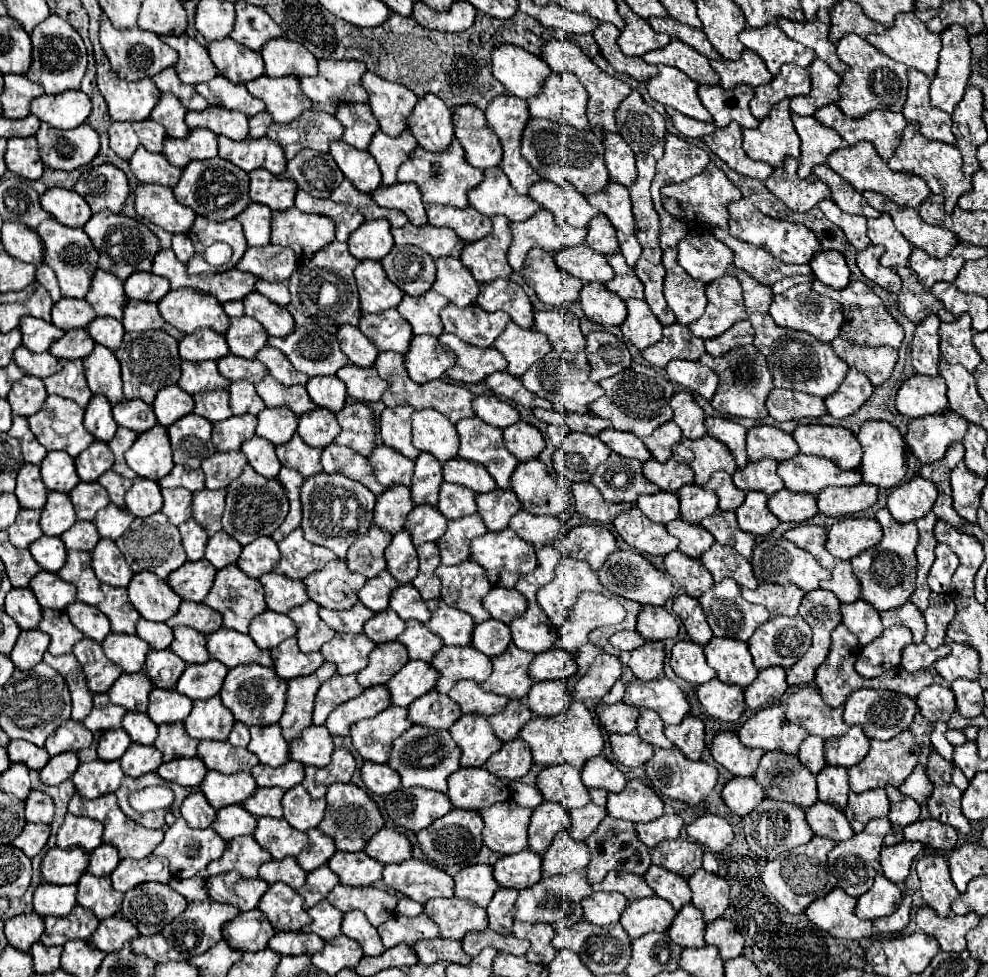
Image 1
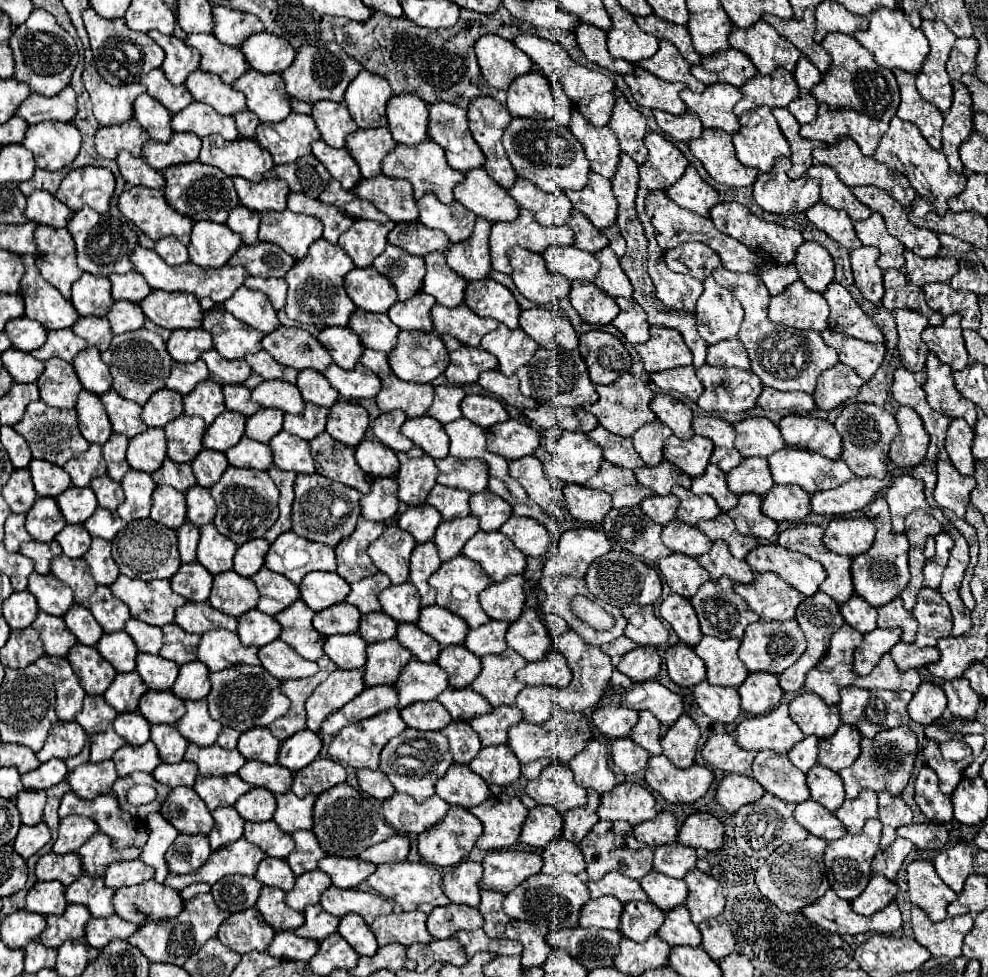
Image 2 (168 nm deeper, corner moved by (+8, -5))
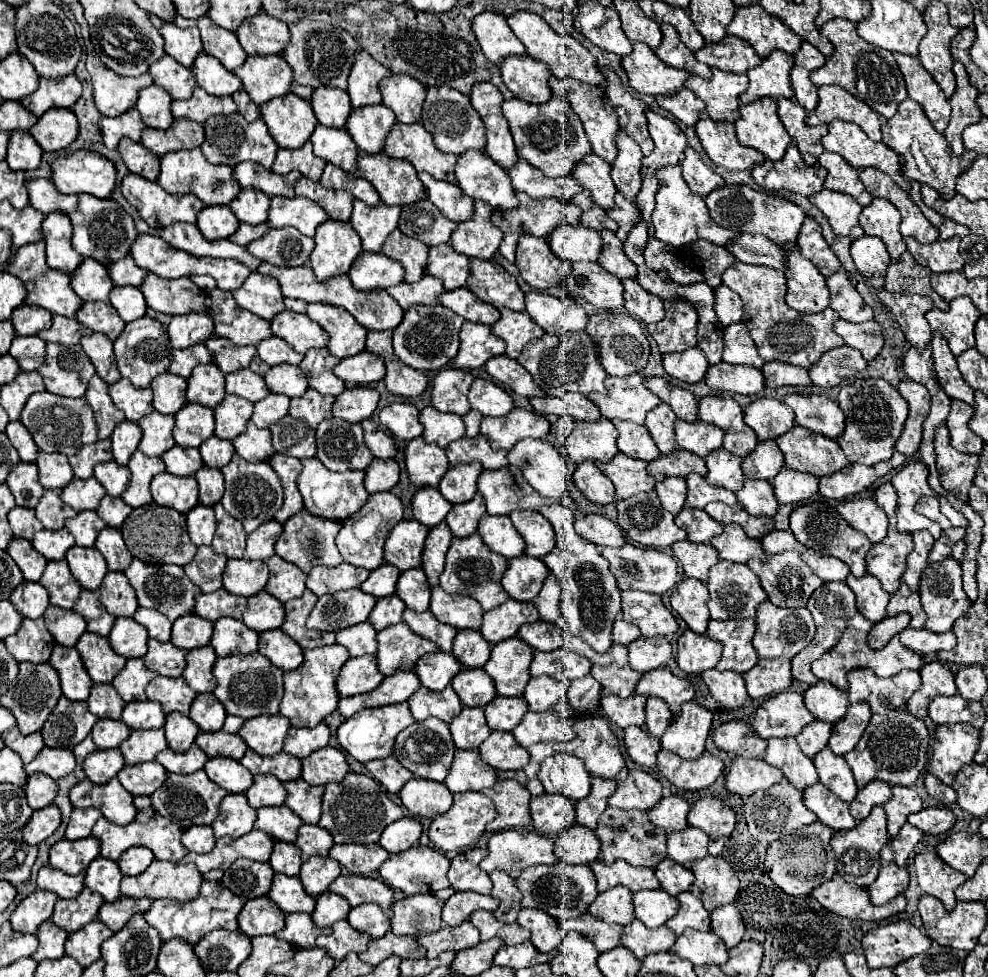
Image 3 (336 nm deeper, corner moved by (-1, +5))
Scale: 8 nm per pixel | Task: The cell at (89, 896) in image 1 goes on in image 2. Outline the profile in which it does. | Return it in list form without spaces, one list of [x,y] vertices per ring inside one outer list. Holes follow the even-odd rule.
[[[80,876],[66,888],[68,904],[84,904],[94,918],[108,918],[114,914],[112,908],[114,890],[104,884],[104,878]]]

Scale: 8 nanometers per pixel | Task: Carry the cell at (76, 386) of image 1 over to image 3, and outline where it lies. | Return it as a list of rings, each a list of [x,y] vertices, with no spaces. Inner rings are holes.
[[[47,342],[45,362],[37,368],[37,374],[43,378],[47,392],[81,398],[85,396],[87,384],[95,374],[95,366],[87,354],[83,354],[81,344],[61,346]]]

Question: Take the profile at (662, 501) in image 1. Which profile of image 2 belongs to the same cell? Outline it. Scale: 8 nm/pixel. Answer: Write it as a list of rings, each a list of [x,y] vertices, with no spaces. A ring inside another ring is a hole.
[[[668,494],[668,496],[650,496],[646,500],[642,500],[642,512],[654,520],[656,524],[668,524],[670,520],[676,518],[676,510],[678,510],[680,500],[676,500],[676,496]]]

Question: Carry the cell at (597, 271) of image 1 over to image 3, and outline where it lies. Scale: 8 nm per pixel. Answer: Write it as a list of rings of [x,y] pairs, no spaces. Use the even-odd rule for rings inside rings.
[[[563,224],[549,236],[551,250],[565,262],[595,262],[601,252],[601,236],[597,230],[581,224]]]

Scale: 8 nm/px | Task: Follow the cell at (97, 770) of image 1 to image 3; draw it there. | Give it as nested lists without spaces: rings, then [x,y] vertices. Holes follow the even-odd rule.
[[[119,748],[95,750],[85,758],[83,770],[91,782],[105,784],[113,776],[117,776],[117,772],[123,768],[123,764],[125,764],[125,760],[123,760]]]

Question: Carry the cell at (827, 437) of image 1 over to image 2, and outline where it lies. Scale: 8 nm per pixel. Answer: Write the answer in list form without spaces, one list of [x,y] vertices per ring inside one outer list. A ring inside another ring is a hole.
[[[786,416],[780,422],[780,432],[788,446],[818,452],[830,460],[842,456],[842,436],[828,420],[808,416]]]

